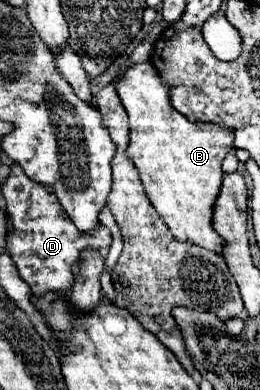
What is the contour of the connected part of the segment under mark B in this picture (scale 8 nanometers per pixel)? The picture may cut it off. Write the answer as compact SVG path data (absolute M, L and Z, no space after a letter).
M150 62L128 68L116 88L130 122L128 156L140 172L148 200L180 242L192 242L222 254L224 240L212 228L212 210L216 194L220 194L222 160L234 148L234 132L216 124L190 122L176 112L168 100L168 86L160 82Z

